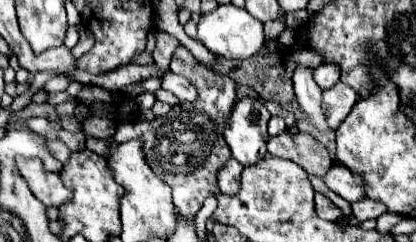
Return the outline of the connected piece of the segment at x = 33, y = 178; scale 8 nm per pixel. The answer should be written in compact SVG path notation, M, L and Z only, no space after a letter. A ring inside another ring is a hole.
M16 157L16 165L22 177L26 177L26 183L36 199L40 199L46 207L60 207L70 201L72 193L62 183L60 173L44 171L42 161L38 159L24 159Z

